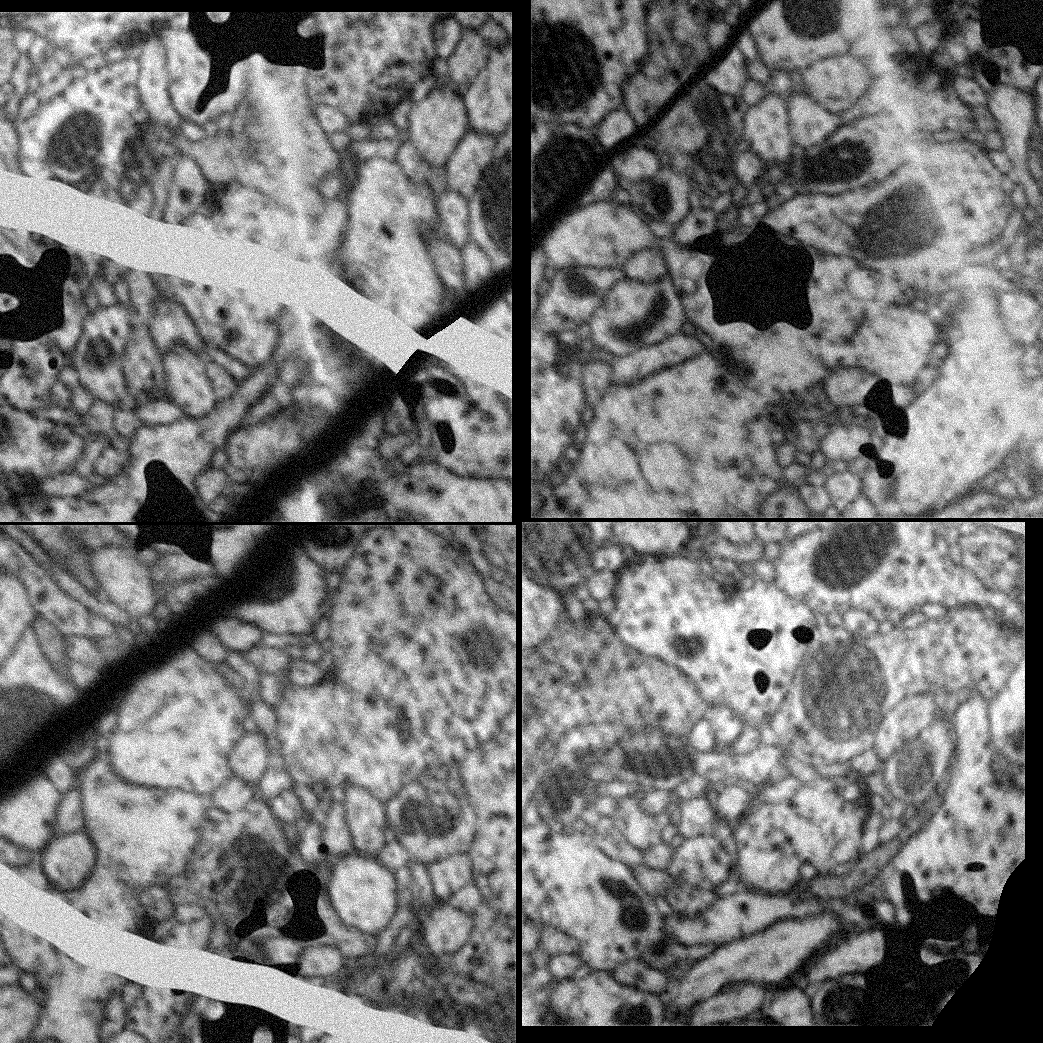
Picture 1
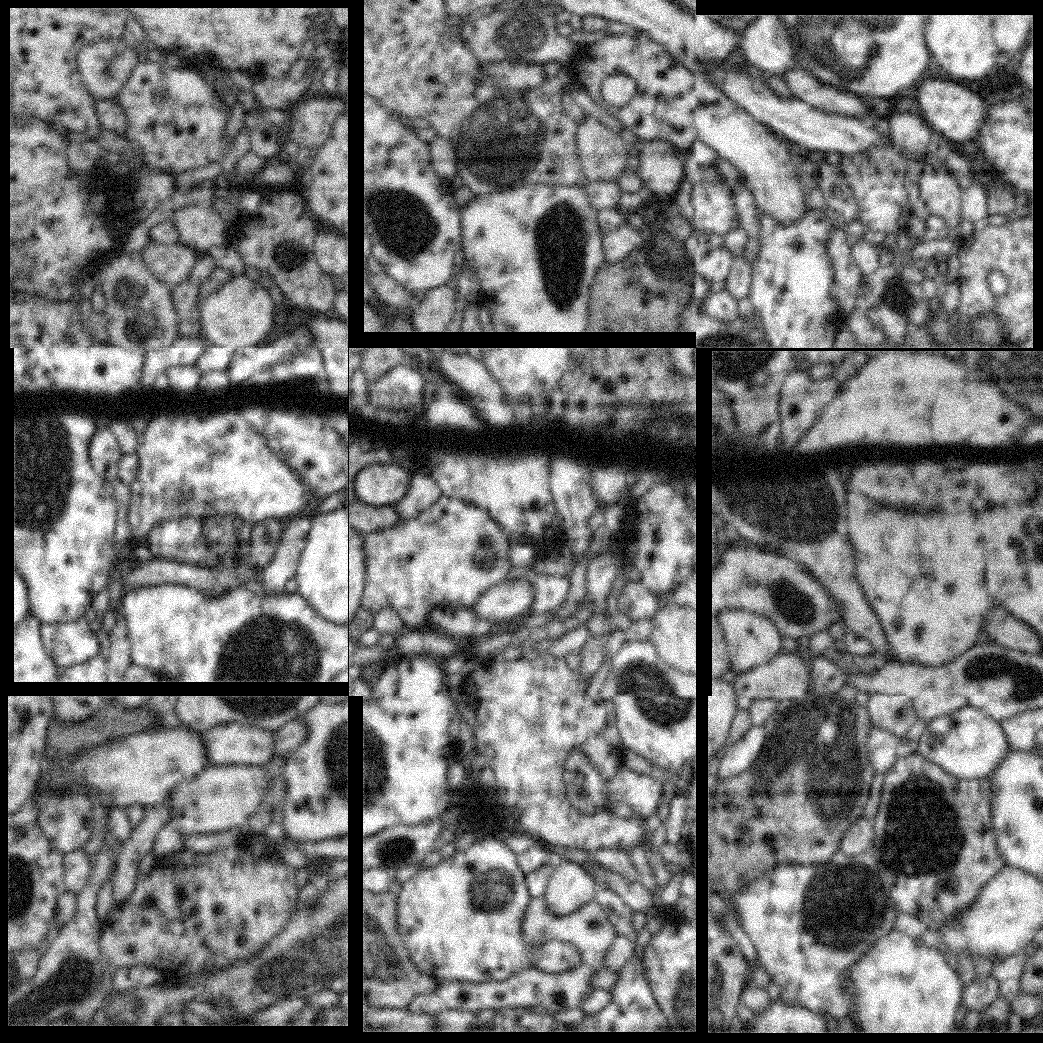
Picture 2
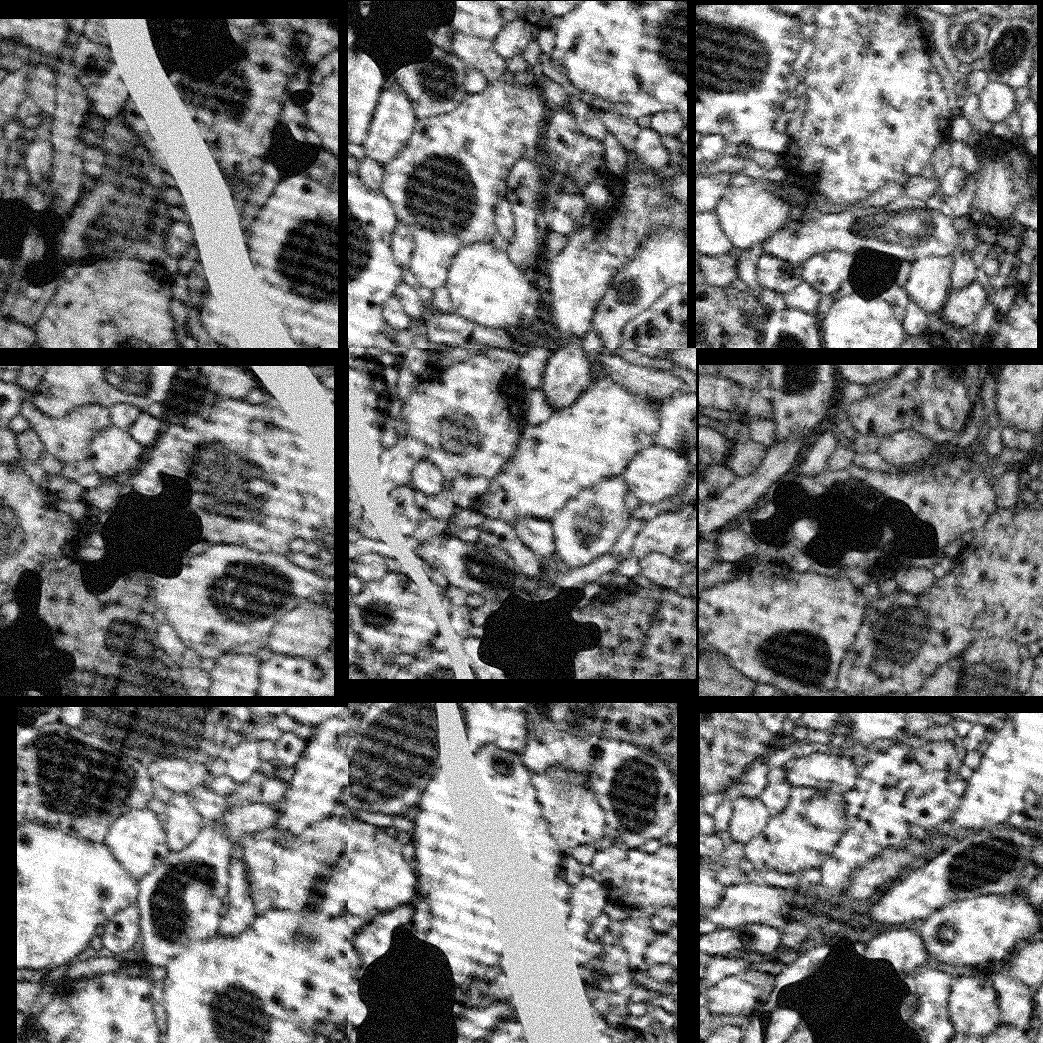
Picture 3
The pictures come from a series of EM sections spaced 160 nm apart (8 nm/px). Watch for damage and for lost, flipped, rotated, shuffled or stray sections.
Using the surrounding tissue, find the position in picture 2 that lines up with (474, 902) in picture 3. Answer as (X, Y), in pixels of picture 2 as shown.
(875, 429)

